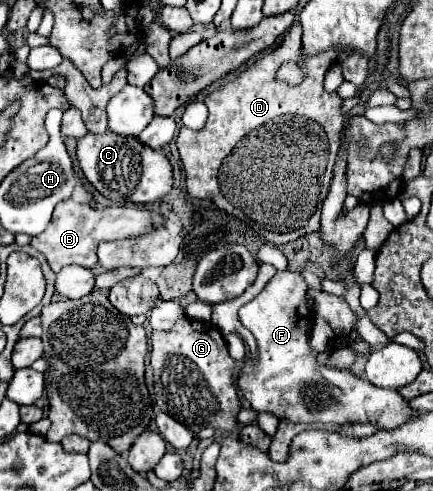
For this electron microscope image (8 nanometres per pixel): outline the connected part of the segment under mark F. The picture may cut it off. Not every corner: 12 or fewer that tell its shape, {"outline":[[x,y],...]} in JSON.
{"outline":[[301,274],[239,310],[259,348],[237,380],[293,422],[417,416],[395,390],[317,364]]}

